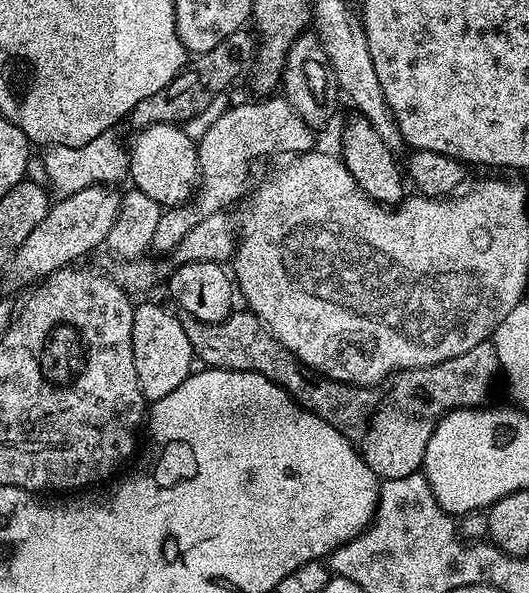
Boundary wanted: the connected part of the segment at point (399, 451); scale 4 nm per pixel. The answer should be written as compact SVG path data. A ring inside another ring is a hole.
M492 339L479 342L479 346L467 350L467 354L459 354L459 358L396 373L377 413L374 411L370 417L365 439L359 444L369 469L381 480L407 478L407 474L418 471L425 463L427 442L431 442L431 434L441 417L457 408L482 407L501 375L499 354L495 354Z

